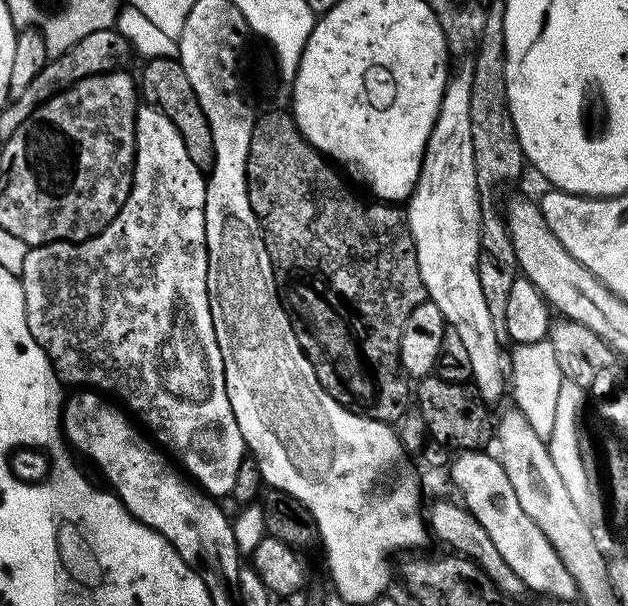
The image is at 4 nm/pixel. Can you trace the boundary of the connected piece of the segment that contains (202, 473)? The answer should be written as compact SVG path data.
M141 105L136 111L136 159L132 187L130 196L126 204L122 204L118 216L102 233L95 234L85 242L47 242L45 246L31 247L25 257L25 263L22 264L19 280L22 284L22 292L25 293L26 324L30 328L30 336L34 336L42 352L46 352L50 364L56 370L56 377L61 383L68 385L69 382L70 385L76 386L72 388L91 388L105 395L113 394L113 396L108 395L113 399L121 398L116 400L123 403L145 427L148 425L153 430L151 433L158 439L159 445L170 452L171 457L186 471L187 477L205 494L220 500L223 499L223 494L225 497L232 493L234 484L238 480L238 464L242 464L246 456L246 447L242 440L242 432L238 428L238 420L234 420L234 408L230 408L230 396L226 396L222 348L216 339L214 320L210 316L210 300L206 292L208 249L206 248L205 208L205 175L196 167L194 160L190 160L190 152L186 152L186 144L182 144L182 136L178 128L174 128L172 121L162 116L162 112L158 112L153 106Z

